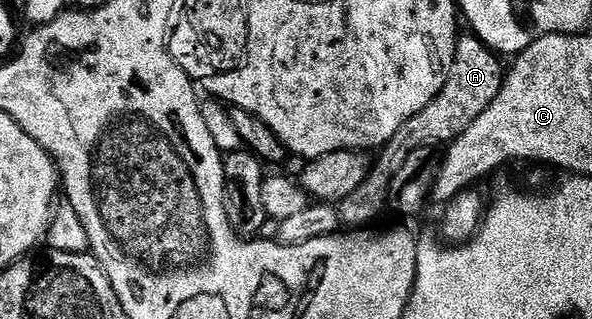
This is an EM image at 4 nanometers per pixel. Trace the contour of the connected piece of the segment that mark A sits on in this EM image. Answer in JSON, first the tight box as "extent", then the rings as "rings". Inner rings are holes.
{"extent":[338,36,505,227],"rings":[[[474,36],[460,37],[455,44],[453,68],[445,80],[445,88],[441,88],[441,92],[437,92],[437,96],[433,96],[433,100],[429,100],[429,104],[425,104],[425,108],[421,108],[417,116],[397,128],[397,136],[393,136],[393,140],[386,142],[378,151],[379,159],[374,159],[365,184],[361,184],[361,188],[357,188],[353,196],[338,203],[339,221],[344,227],[370,227],[374,223],[371,221],[384,212],[390,182],[405,164],[409,154],[415,149],[446,147],[457,140],[457,136],[461,136],[461,132],[465,132],[465,128],[469,128],[469,124],[473,124],[473,120],[477,120],[477,116],[481,116],[481,112],[485,112],[489,104],[493,104],[493,100],[501,92],[505,77],[505,66],[499,62],[502,62],[500,55],[487,47],[481,39]]]}

